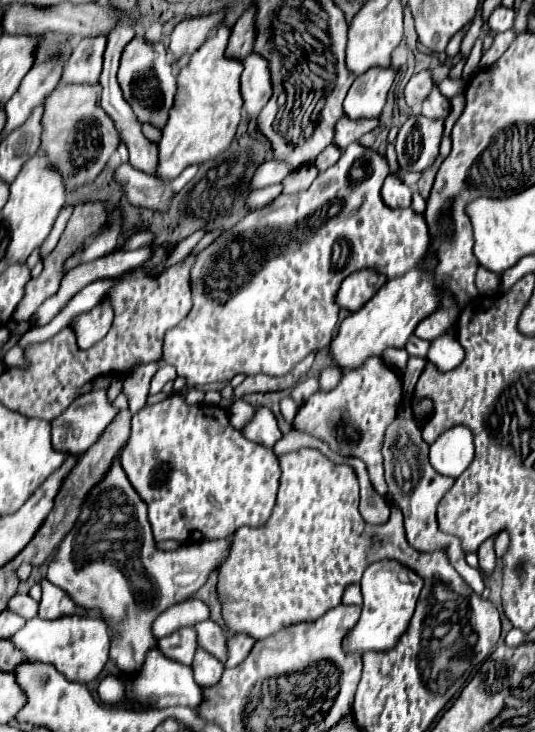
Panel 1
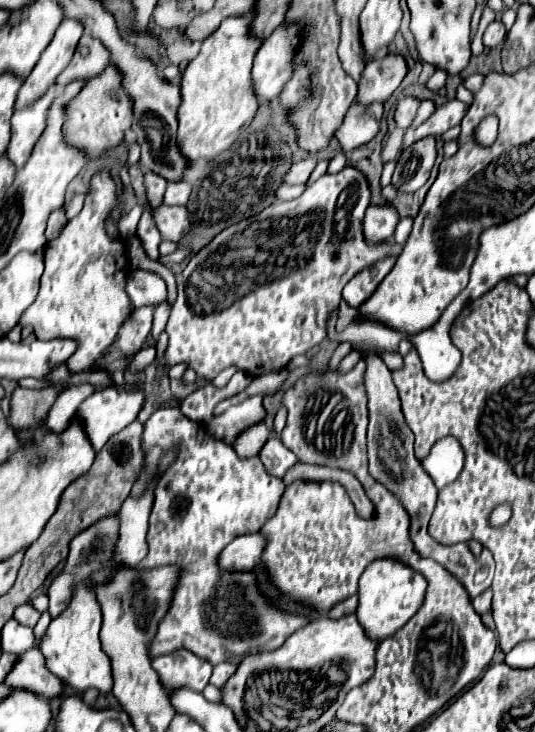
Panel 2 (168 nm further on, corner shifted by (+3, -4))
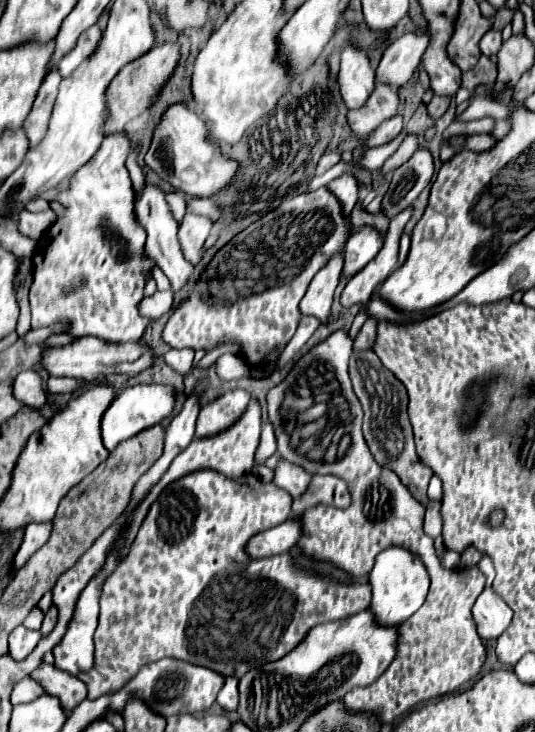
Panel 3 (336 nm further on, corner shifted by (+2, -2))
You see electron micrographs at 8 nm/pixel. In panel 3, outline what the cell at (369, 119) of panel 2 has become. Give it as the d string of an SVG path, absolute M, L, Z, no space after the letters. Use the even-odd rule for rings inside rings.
M376 84L368 102L360 110L348 110L346 118L352 134L364 140L372 130L376 130L376 126L396 116L396 112L398 112L398 92L386 84Z

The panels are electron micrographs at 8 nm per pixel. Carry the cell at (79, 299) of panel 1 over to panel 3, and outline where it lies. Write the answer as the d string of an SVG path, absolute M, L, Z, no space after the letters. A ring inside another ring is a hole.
M172 290L156 292L154 296L148 296L140 302L140 316L156 320L162 314L166 314L170 308L172 308Z

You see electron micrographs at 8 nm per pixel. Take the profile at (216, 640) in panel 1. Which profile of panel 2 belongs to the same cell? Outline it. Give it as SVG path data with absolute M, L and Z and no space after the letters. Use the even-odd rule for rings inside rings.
M221 662L221 664L217 664L217 666L213 668L211 684L213 684L215 688L223 688L225 682L229 680L229 676L231 676L235 670L237 670L237 668L235 668L233 664L229 664L229 662Z

